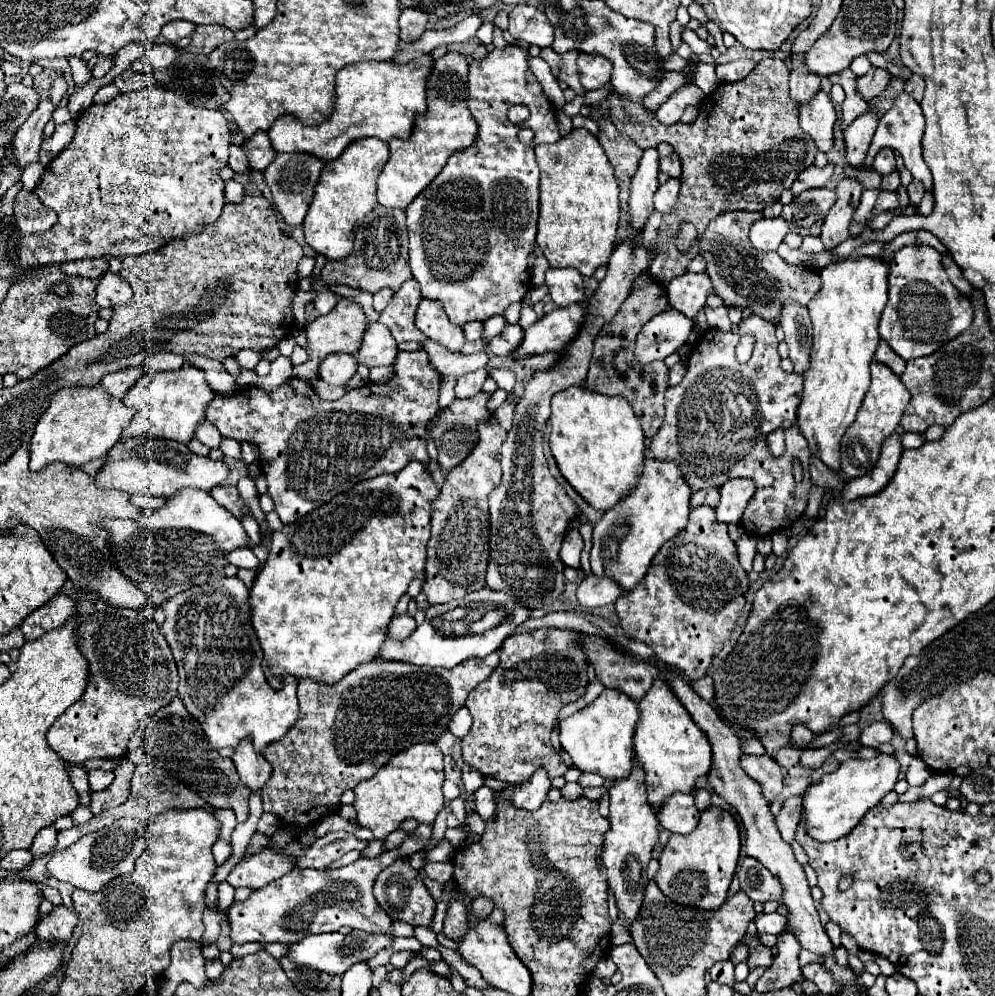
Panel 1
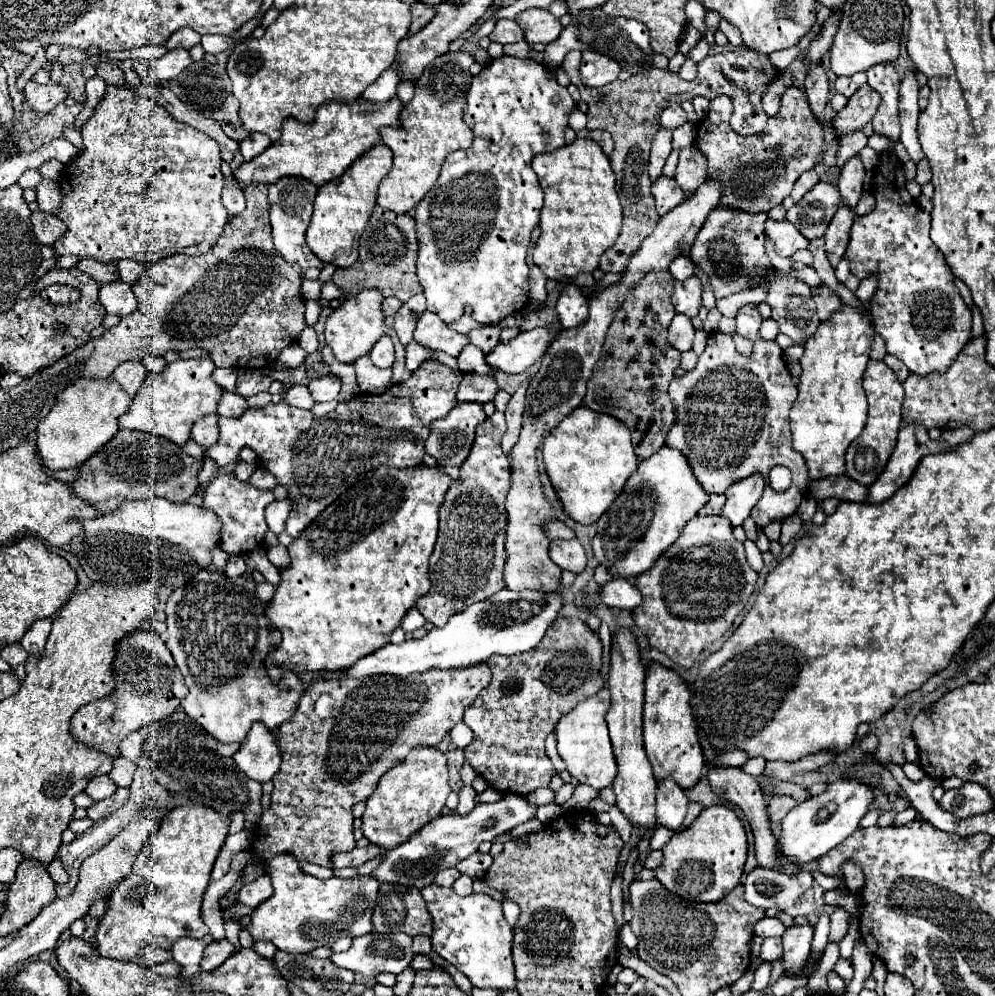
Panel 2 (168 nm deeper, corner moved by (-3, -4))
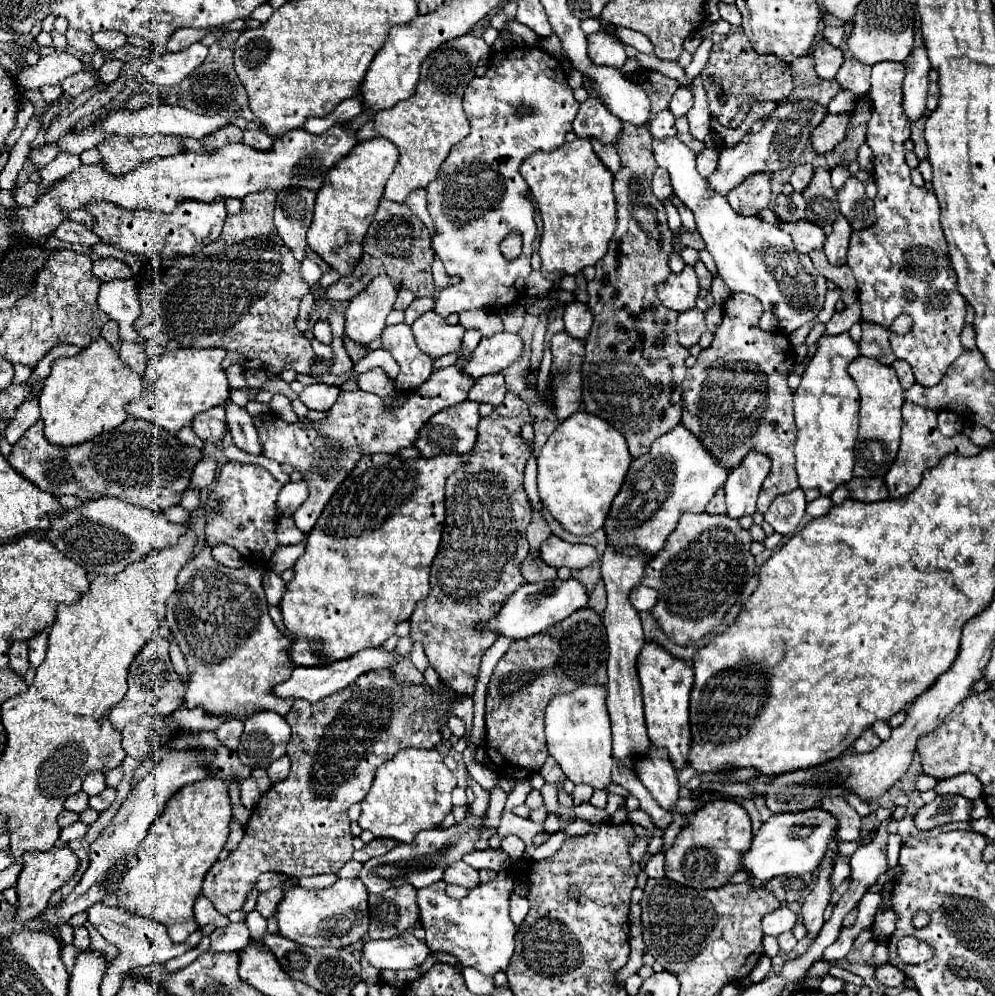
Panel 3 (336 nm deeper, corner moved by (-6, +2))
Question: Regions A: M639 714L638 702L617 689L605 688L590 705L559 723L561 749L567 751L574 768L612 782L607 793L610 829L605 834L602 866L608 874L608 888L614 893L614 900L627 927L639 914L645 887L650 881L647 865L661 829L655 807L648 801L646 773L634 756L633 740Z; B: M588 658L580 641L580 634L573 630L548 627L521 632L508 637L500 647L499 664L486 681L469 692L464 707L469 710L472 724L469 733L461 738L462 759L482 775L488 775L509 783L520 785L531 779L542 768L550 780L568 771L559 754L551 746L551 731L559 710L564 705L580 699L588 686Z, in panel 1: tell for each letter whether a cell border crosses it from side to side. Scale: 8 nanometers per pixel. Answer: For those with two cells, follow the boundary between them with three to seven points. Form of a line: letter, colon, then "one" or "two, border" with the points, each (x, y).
A: two, border (634, 756), (631, 759), (631, 769), (628, 775), (611, 781)
B: one

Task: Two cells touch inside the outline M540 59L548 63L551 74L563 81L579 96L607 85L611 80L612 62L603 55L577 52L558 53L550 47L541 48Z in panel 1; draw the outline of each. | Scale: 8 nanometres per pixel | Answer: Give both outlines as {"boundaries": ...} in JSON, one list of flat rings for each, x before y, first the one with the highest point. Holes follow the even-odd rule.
{"boundaries":[[[550,47,541,48,540,59,548,63,551,74,557,80,563,81,570,89,574,89,579,96,585,96,580,82,580,73,577,68,577,58,579,52,576,49,566,51,565,53,558,53,553,51]],[[579,52,577,68,583,91,589,92,610,82,613,65,603,55]]]}

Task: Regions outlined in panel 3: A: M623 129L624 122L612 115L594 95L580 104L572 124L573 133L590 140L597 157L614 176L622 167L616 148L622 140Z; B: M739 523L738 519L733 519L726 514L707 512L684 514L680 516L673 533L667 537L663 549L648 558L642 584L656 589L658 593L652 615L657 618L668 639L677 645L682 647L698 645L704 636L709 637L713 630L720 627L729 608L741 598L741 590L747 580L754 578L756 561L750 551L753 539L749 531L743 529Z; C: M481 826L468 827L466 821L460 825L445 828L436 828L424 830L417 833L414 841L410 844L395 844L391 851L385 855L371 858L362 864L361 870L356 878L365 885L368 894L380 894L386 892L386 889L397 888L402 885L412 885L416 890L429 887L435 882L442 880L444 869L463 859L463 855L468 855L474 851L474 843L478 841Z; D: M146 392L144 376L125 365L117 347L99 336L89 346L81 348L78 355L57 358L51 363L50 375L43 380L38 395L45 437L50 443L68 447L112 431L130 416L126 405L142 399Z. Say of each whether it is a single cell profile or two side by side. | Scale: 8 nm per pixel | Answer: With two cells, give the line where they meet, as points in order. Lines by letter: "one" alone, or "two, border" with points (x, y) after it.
A: two, border (589, 139), (593, 137), (603, 144), (612, 144), (616, 147)
B: one
C: one
D: one

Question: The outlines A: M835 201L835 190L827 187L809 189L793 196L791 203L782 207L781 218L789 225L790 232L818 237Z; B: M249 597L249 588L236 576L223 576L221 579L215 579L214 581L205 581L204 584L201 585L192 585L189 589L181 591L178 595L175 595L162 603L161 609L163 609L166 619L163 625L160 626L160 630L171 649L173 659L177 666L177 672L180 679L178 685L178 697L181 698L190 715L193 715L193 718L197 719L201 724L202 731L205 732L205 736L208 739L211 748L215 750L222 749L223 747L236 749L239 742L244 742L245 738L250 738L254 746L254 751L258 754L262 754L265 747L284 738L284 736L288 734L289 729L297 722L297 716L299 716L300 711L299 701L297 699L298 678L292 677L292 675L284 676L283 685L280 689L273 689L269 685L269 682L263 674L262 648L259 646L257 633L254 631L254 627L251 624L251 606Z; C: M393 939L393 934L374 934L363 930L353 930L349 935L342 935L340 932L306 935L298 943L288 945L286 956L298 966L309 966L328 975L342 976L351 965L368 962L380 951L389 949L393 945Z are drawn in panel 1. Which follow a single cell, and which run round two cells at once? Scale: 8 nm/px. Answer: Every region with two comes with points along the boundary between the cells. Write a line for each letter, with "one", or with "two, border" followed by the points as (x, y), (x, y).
A: one
B: one
C: one

